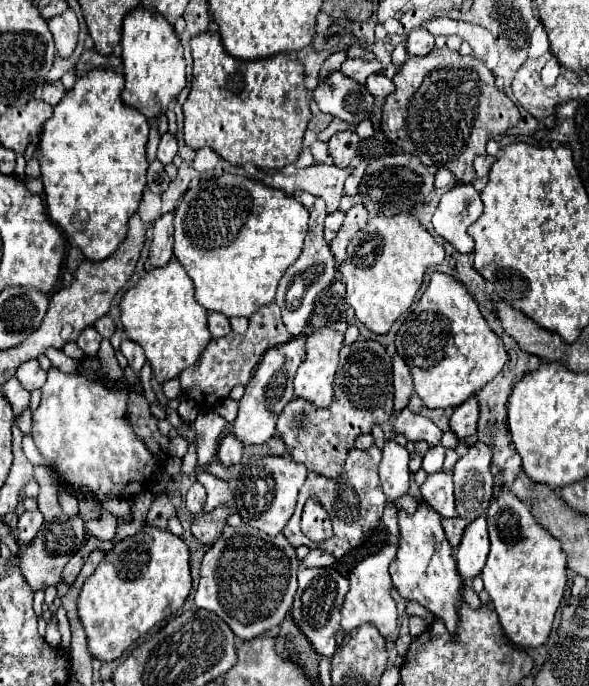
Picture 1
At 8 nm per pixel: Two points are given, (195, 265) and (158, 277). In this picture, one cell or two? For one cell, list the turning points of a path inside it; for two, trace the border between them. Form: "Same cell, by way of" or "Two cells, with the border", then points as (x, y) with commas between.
Two cells, with the border (174, 259), (181, 263), (181, 266), (189, 274), (190, 279), (193, 280), (195, 300), (203, 308), (206, 308), (208, 313)

